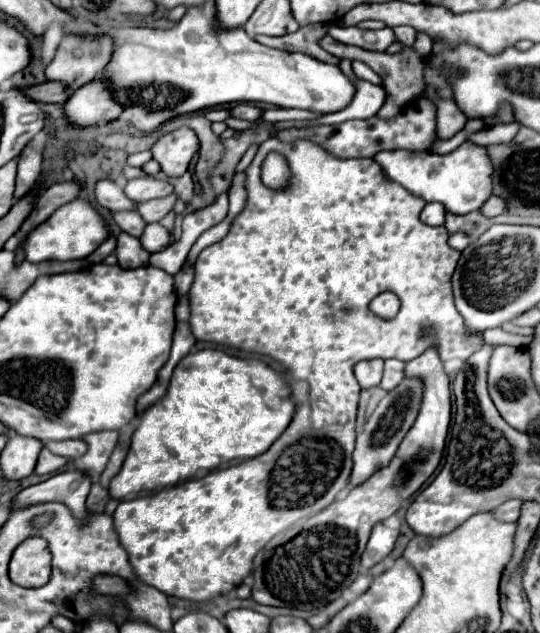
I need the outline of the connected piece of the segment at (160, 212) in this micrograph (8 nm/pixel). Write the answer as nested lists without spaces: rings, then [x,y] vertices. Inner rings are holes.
[[[170,194],[166,198],[158,198],[158,200],[148,200],[148,202],[142,202],[136,206],[138,214],[150,224],[150,222],[160,222],[174,206],[176,202],[176,194]]]

